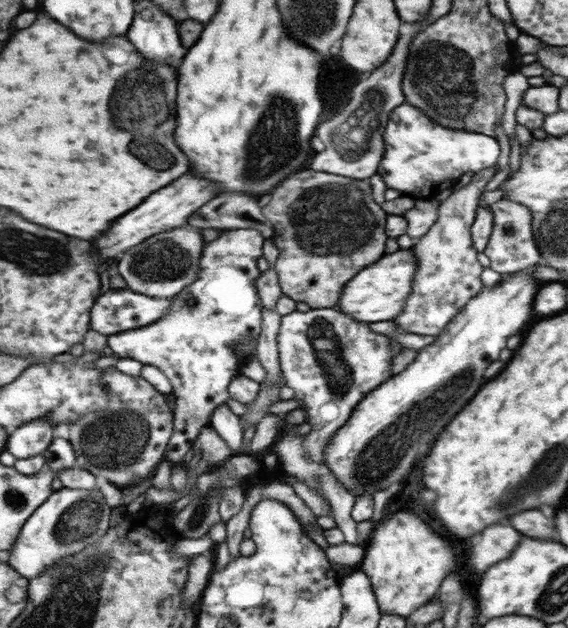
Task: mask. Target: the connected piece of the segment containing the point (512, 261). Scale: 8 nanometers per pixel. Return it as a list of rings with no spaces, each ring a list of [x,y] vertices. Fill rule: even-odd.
[[[501,198],[491,203],[489,209],[493,215],[493,224],[483,250],[485,256],[490,260],[488,267],[499,274],[512,274],[537,265],[541,258],[539,251],[534,247],[534,240],[531,236],[531,215],[527,208],[512,200]]]

